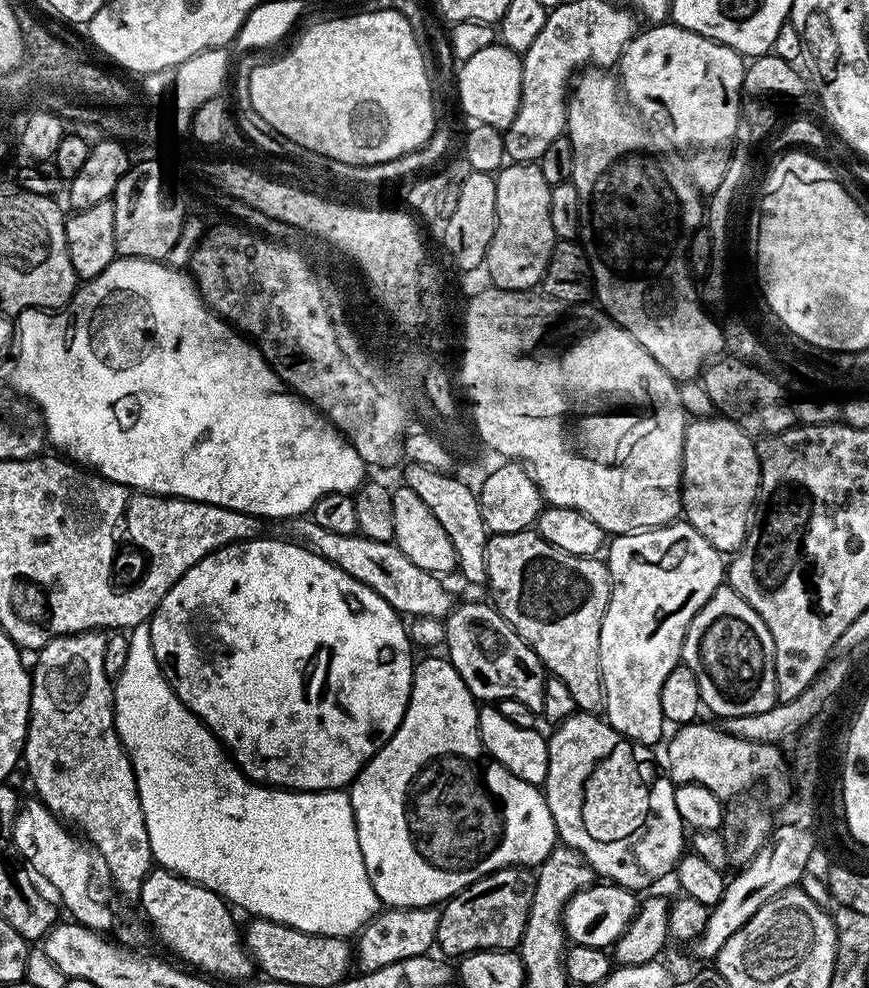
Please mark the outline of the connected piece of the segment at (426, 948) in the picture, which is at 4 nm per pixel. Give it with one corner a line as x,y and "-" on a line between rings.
388,908
376,913
358,933
354,944
354,964
360,972
382,970
382,966
394,966
394,962
406,962
406,958
418,958
431,953
436,943
440,908

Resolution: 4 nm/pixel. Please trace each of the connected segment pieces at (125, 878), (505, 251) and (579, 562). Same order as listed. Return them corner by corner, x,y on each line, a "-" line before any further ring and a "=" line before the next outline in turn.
100,630
71,632
68,636
53,636
45,648
35,653
36,668
34,664
30,672
32,693
28,737
24,740
22,764
28,767
28,776
36,791
33,793
57,820
67,822
91,845
103,867
104,864
108,867
108,876
115,886
122,893
136,898
140,895
142,882
154,867
154,861
132,760
115,729
114,684
102,666
107,641
108,636
=
508,162
495,173
498,190
498,222
496,233
490,242
486,269
492,275
491,283
506,292
527,292
535,289
544,279
544,271
550,262
552,248
557,242
554,230
550,226
551,187
542,178
542,170
536,162
=
535,530
514,534
489,535
486,546
487,591
492,591
491,603
504,621
538,654
545,669
562,682
574,697
577,709
589,714
604,711
604,683
600,669
600,635
602,618
610,602
610,574
603,559
566,554
558,546
550,546

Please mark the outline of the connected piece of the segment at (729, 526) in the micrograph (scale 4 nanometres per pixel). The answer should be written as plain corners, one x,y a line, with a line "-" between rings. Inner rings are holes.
720,414
693,419
684,430
684,474
680,477
682,516
722,554
735,554
744,545
760,489
760,459
751,438
737,421

